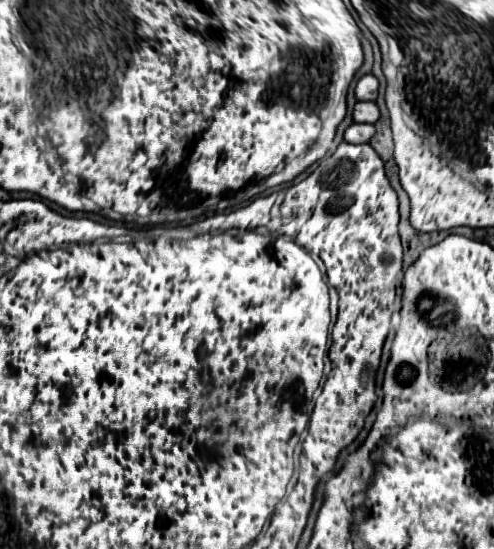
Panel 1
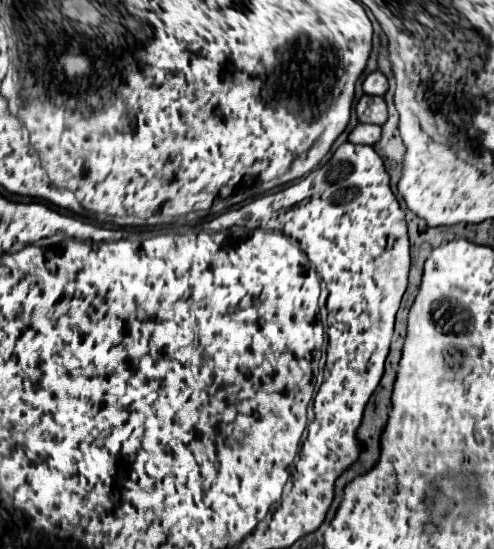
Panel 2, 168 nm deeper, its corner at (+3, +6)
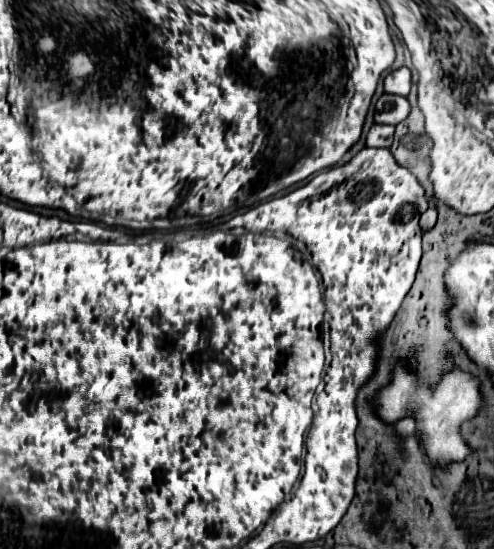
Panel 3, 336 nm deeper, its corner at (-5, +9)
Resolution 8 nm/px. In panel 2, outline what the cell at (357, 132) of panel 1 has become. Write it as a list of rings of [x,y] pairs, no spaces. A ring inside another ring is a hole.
[[[358,124],[352,132],[350,132],[350,136],[348,136],[348,140],[352,142],[352,144],[368,144],[368,146],[372,146],[372,144],[376,144],[378,140],[380,140],[380,126],[376,126],[376,124]]]

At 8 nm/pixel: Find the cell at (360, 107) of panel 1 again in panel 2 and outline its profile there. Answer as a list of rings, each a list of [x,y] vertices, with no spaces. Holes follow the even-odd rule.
[[[364,94],[356,104],[356,114],[360,122],[372,122],[372,124],[384,124],[388,118],[386,102],[382,96],[368,96]]]

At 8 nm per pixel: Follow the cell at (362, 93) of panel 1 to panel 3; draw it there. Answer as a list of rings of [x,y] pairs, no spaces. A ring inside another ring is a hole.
[[[402,67],[398,71],[392,71],[384,79],[384,89],[386,93],[396,93],[396,95],[408,95],[412,87],[412,73],[408,67]]]

